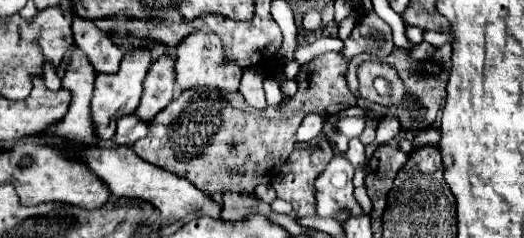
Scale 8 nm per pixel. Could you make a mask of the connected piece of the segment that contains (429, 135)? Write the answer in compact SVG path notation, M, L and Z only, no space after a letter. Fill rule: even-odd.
M423 127L413 137L413 149L421 145L437 145L439 143L439 129L437 127Z

